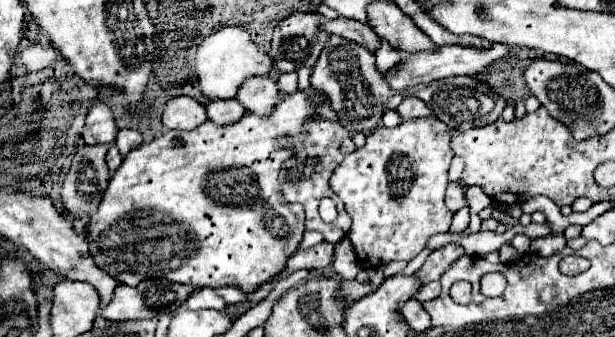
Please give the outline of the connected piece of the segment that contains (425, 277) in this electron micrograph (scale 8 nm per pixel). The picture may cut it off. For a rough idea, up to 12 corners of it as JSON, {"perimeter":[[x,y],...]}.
{"perimeter":[[461,245],[435,249],[415,273],[421,287],[437,281],[449,261],[465,255]]}

